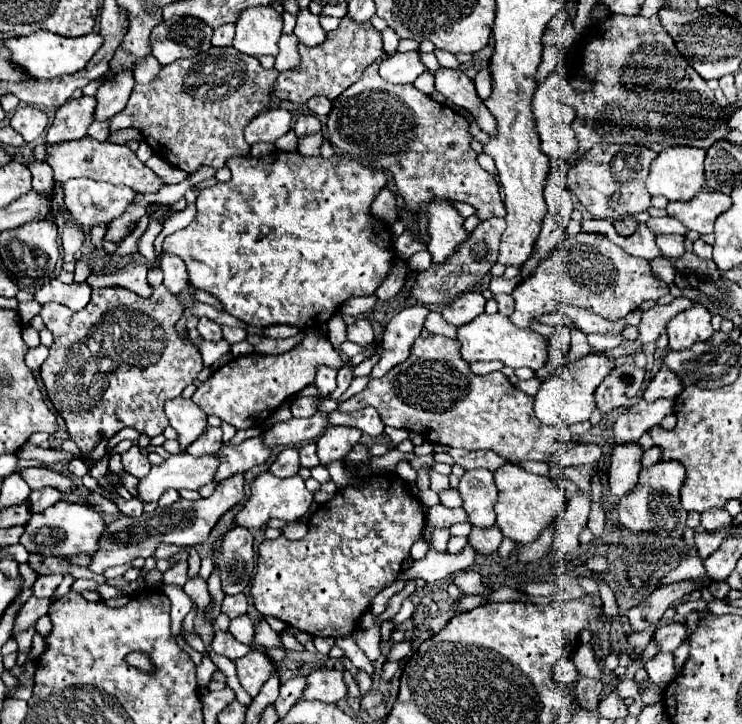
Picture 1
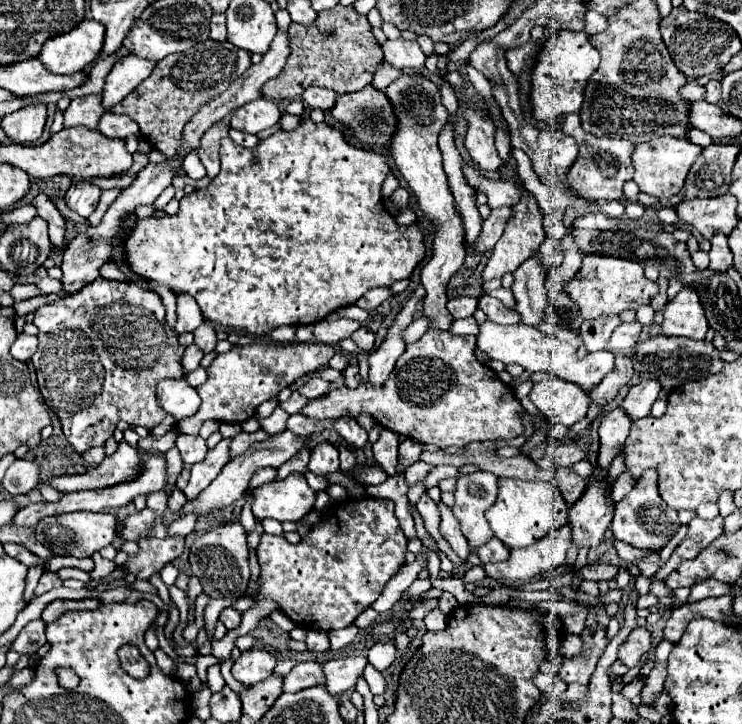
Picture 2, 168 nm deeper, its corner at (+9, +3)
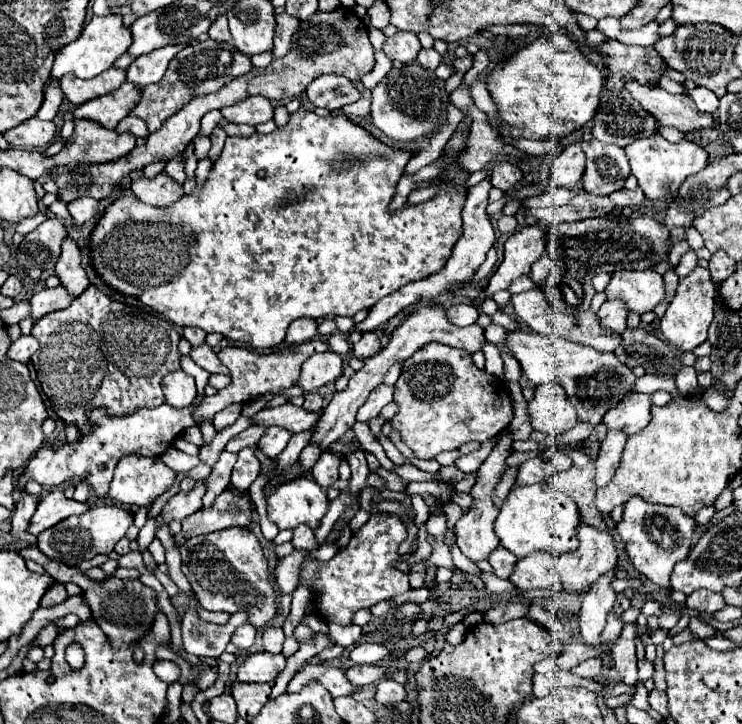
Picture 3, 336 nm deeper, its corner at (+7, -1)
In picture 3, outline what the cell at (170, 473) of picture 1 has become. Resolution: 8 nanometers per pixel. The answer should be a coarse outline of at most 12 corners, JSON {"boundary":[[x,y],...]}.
{"boundary":[[60,489],[38,501],[30,519],[32,535],[82,515],[88,501],[66,499]]}

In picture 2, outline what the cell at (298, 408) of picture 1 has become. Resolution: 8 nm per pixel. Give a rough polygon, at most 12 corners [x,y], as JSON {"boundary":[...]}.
{"boundary":[[280,407],[260,421],[260,429],[268,435],[286,429],[288,413]]}

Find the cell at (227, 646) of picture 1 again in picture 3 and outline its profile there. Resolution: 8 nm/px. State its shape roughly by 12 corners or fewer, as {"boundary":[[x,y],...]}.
{"boundary":[[310,477],[282,483],[266,497],[280,529],[314,529],[328,511]]}

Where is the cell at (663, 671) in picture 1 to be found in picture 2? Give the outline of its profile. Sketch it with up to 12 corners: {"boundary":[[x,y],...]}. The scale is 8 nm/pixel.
{"boundary":[[630,681],[620,691],[626,699],[640,695],[644,681]]}

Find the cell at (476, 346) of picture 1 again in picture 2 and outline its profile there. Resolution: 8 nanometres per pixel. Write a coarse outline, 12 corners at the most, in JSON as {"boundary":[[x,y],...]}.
{"boundary":[[482,323],[490,359],[550,373],[586,393],[614,369],[610,351],[574,345],[524,323]]}

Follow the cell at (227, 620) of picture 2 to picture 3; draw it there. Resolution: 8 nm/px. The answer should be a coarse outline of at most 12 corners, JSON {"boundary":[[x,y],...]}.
{"boundary":[[242,625],[232,633],[238,649],[250,649],[256,637],[252,625]]}

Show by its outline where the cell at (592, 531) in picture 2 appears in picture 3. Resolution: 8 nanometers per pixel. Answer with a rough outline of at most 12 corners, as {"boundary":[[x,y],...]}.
{"boundary":[[580,521],[578,549],[556,559],[568,593],[616,567],[610,533]]}

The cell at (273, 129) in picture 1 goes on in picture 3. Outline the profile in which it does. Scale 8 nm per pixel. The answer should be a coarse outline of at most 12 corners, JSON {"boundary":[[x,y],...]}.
{"boundary":[[262,97],[224,107],[230,123],[260,125],[274,117],[274,107]]}

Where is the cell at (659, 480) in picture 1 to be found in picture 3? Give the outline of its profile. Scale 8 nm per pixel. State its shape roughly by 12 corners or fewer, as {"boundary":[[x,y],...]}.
{"boundary":[[626,501],[616,531],[632,565],[670,591],[698,527],[680,509]]}

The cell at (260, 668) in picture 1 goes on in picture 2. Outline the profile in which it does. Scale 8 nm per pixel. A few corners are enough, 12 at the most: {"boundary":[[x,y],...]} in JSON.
{"boundary":[[248,649],[234,661],[232,675],[254,685],[274,673],[276,657]]}

